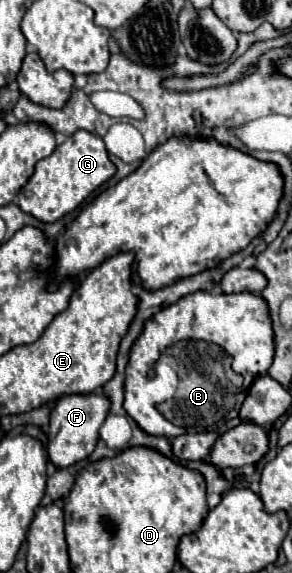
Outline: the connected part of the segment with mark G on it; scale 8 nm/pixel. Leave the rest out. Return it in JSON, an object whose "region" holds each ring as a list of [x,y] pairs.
{"region":[[[77,131],[75,135],[69,135],[61,145],[57,145],[51,157],[41,159],[35,165],[33,175],[17,195],[17,203],[25,213],[37,217],[39,221],[53,223],[81,207],[87,197],[113,175],[115,165],[109,159],[103,139],[91,135],[89,131]]]}

